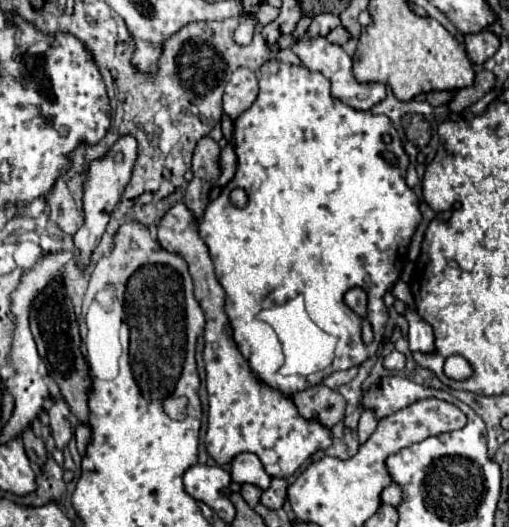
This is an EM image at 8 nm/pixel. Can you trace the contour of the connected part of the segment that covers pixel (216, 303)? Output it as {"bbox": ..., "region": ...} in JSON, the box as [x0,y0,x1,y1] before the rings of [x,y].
{"bbox":[157,202,331,478],"region":[[[183,202],[175,204],[165,214],[157,236],[163,250],[173,252],[187,262],[189,274],[195,284],[195,300],[201,304],[205,312],[203,362],[209,394],[209,428],[205,436],[205,448],[209,456],[219,466],[225,466],[239,452],[253,452],[259,456],[259,460],[265,466],[265,472],[271,478],[293,476],[297,468],[303,462],[307,462],[317,450],[325,450],[331,446],[331,432],[325,430],[319,422],[309,422],[301,418],[289,398],[255,380],[247,360],[239,354],[233,342],[231,326],[223,310],[225,292],[215,278],[209,252],[199,234],[195,232],[193,214],[189,214],[189,208]]]}

